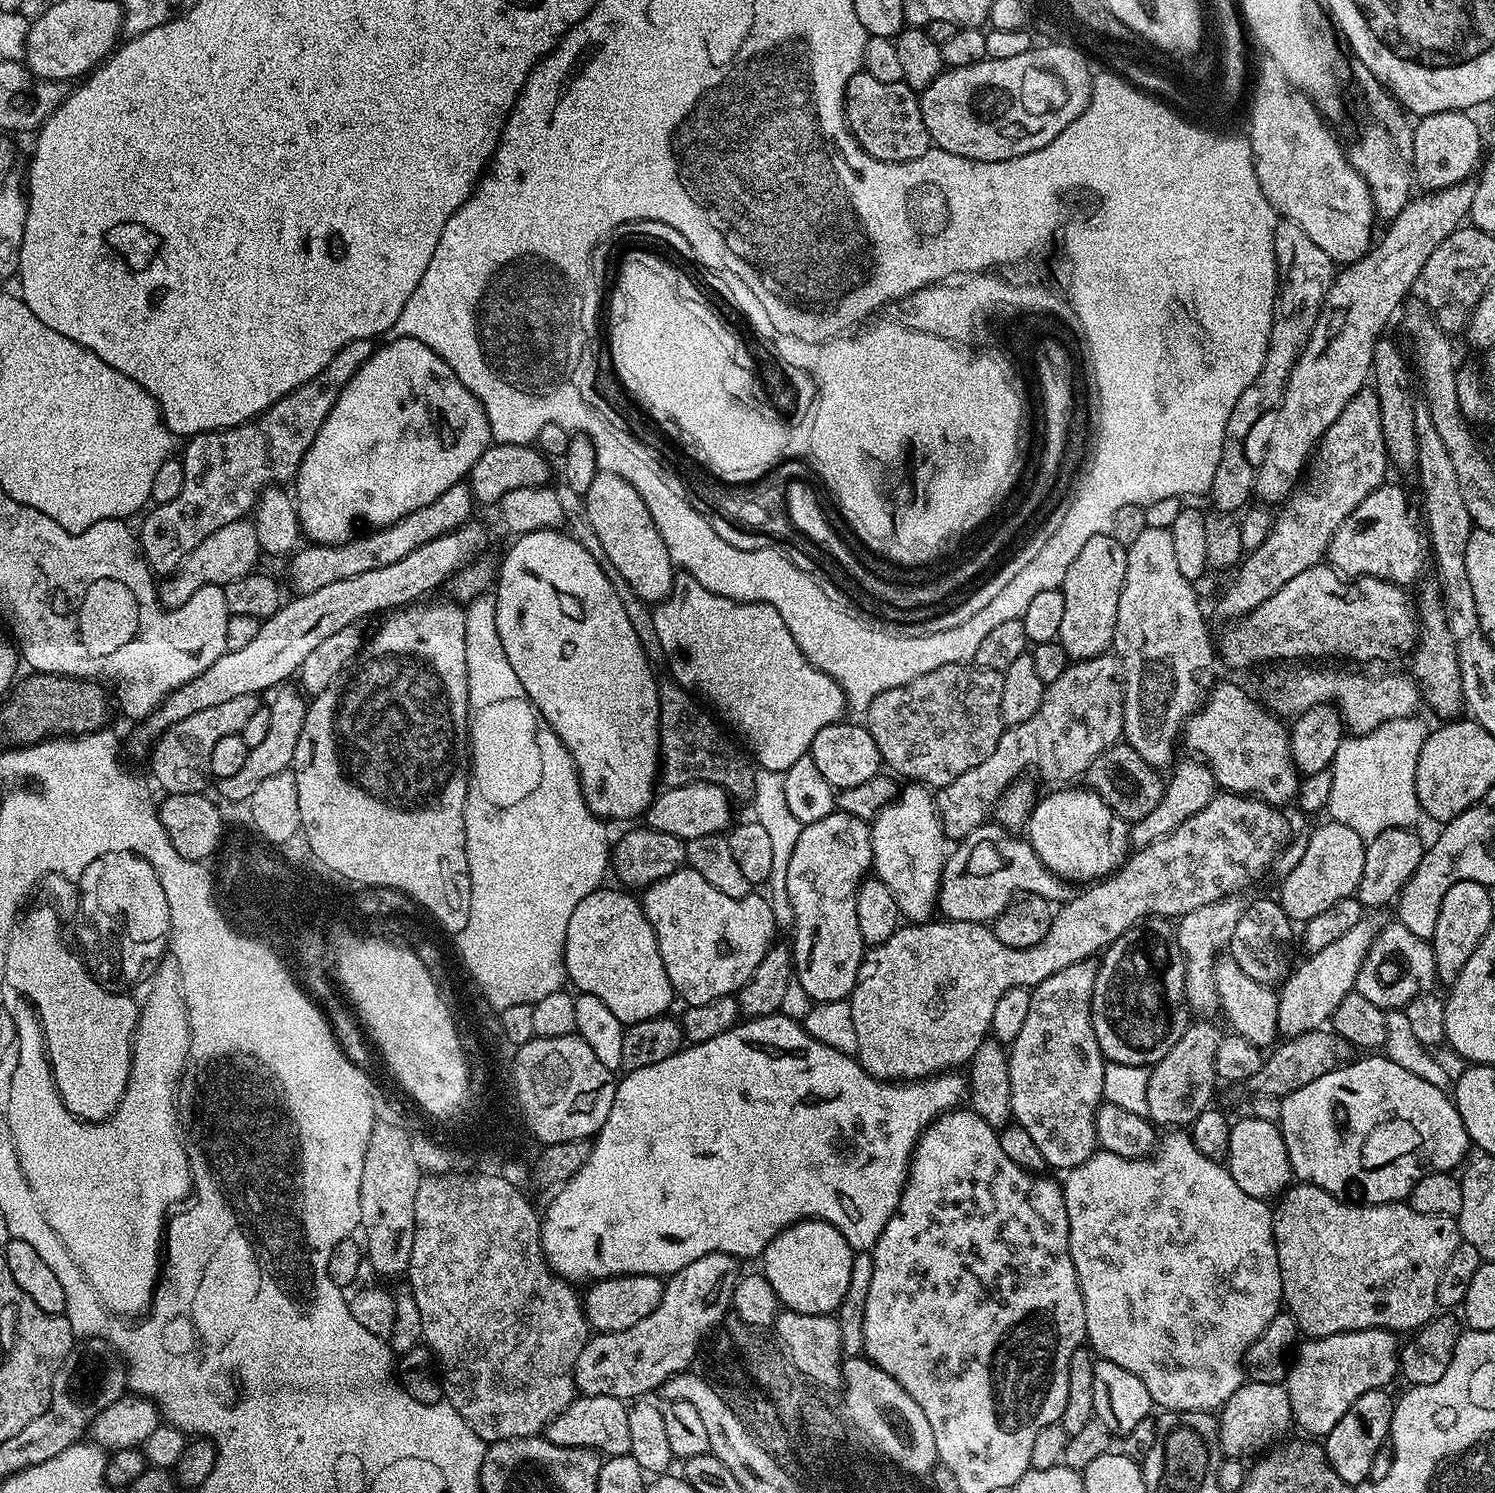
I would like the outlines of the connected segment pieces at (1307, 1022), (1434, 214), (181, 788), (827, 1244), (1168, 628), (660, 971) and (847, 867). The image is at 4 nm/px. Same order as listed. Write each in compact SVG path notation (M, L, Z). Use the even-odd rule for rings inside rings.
M1376 912L1365 915L1344 936L1318 953L1305 957L1306 960L1302 964L1295 965L1277 993L1278 1026L1283 1037L1319 1031L1336 1012L1342 998L1355 989L1358 970L1361 969L1370 946L1384 925L1383 918L1379 916Z
M1465 182L1409 199L1405 208L1387 225L1388 233L1381 240L1379 237L1378 243L1369 248L1361 260L1341 267L1335 273L1308 340L1304 343L1300 357L1294 362L1294 370L1290 370L1286 390L1274 409L1271 417L1272 429L1268 432L1264 457L1261 458L1260 464L1258 460L1255 465L1256 481L1253 493L1261 505L1283 505L1288 497L1297 491L1299 484L1296 483L1299 480L1301 483L1302 473L1315 453L1320 439L1324 437L1326 430L1330 430L1330 426L1334 426L1338 414L1346 410L1346 402L1350 402L1350 398L1354 398L1354 394L1361 392L1369 383L1374 346L1382 339L1384 327L1387 326L1388 319L1395 314L1396 307L1403 302L1404 295L1411 288L1413 291L1414 285L1419 281L1422 266L1426 266L1426 258L1430 258L1430 254L1434 254L1434 250L1438 250L1438 246L1442 246L1442 242L1446 242L1446 238L1450 238L1450 234L1454 234L1454 230L1469 219L1475 189L1475 183Z
M259 695L233 698L231 702L221 702L218 706L209 706L206 710L198 710L198 714L190 714L174 726L170 726L164 735L159 737L155 745L156 753L152 756L152 776L168 794L194 794L204 792L204 783L210 780L210 753L221 738L235 736L246 726L246 722L254 715L254 710L262 707Z
M800 1220L789 1228L784 1228L766 1246L762 1257L762 1273L773 1287L779 1303L787 1311L798 1314L818 1314L826 1316L839 1309L842 1298L846 1298L846 1286L850 1286L850 1266L854 1249L852 1242L843 1236L837 1228L830 1226L825 1220Z
M1147 528L1146 530L1142 530L1142 534L1134 541L1133 544L1127 545L1128 550L1128 557L1126 558L1126 578L1124 579L1124 585L1122 586L1122 594L1118 598L1118 622L1114 626L1114 638L1112 639L1112 648L1114 649L1114 655L1117 660L1120 662L1120 671L1122 673L1122 683L1124 685L1124 734L1123 739L1134 749L1138 750L1138 754L1142 754L1142 758L1146 758L1146 762L1149 764L1150 767L1157 769L1157 770L1164 770L1169 767L1173 763L1172 755L1176 752L1176 744L1178 748L1178 741L1181 739L1182 736L1182 729L1188 719L1188 717L1193 716L1196 712L1197 708L1200 707L1201 704L1204 703L1207 695L1209 692L1212 691L1212 685L1214 681L1217 679L1216 676L1216 664L1218 668L1218 658L1217 655L1214 653L1214 644L1212 644L1208 638L1208 624L1204 621L1204 612L1200 609L1200 600L1196 597L1196 592L1194 589L1193 581L1188 580L1185 576L1182 575L1178 571L1178 558L1174 555L1174 538L1172 537L1171 531L1167 528Z
M601 886L586 894L574 906L570 926L566 926L564 970L577 993L602 998L614 1018L627 1026L665 1015L674 1001L674 993L643 903L619 887L608 887Z
M837 810L822 818L822 822L801 827L784 881L792 907L794 980L812 1004L848 1000L852 995L866 951L862 930L858 930L856 895L871 868L869 821Z

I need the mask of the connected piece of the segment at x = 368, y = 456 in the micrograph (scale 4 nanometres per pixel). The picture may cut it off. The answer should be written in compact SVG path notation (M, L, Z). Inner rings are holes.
M414 338L388 340L346 382L338 402L326 414L318 438L302 458L294 481L300 531L313 545L331 545L355 537L356 524L369 524L372 530L385 528L422 506L430 506L450 486L461 483L492 443L486 410L441 356Z

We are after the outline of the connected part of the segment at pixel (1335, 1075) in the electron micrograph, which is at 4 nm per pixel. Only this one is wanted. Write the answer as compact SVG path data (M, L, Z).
M1384 1054L1365 1056L1365 1060L1341 1063L1330 1074L1322 1074L1322 1078L1306 1082L1302 1090L1283 1097L1280 1132L1297 1181L1318 1186L1341 1200L1359 1198L1365 1204L1404 1202L1424 1173L1452 1172L1461 1167L1460 1159L1470 1149L1468 1131L1445 1089L1423 1081Z

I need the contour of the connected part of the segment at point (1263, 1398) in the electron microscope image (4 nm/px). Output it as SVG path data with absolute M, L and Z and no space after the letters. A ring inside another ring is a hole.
M1245 1381L1230 1396L1221 1407L1218 1419L1220 1421L1220 1439L1218 1441L1221 1453L1229 1458L1247 1458L1250 1454L1257 1455L1270 1447L1273 1447L1293 1425L1292 1411L1290 1410L1290 1398L1285 1385L1274 1383L1254 1383Z

